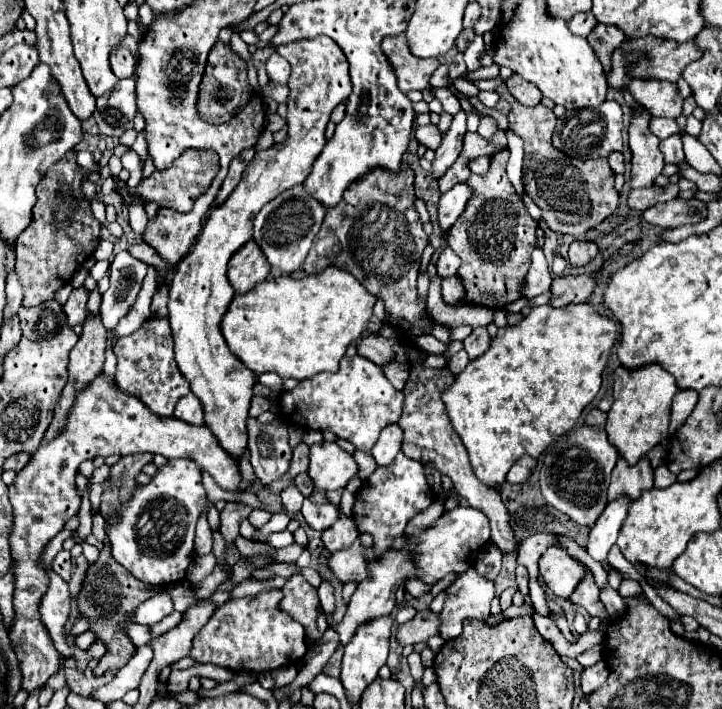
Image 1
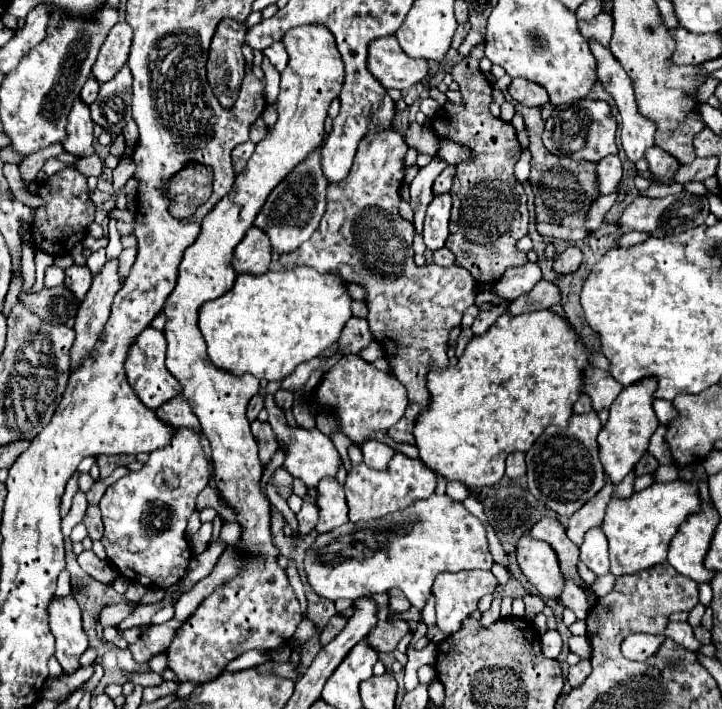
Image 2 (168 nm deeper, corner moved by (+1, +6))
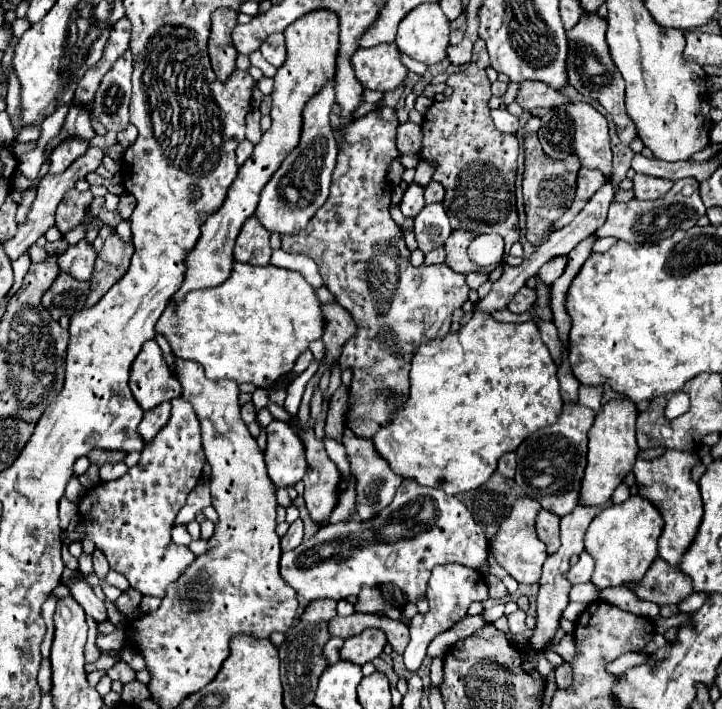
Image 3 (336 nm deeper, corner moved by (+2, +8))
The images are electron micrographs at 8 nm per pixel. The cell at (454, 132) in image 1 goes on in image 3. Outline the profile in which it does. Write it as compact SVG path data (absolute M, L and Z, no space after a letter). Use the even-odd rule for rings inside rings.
M411 183L403 195L401 201L401 213L405 217L415 217L421 209L425 207L425 199L423 199L423 187Z

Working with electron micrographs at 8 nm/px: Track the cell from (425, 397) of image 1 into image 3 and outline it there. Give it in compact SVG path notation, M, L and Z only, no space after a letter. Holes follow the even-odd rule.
M381 105L365 117L359 117L353 123L347 123L343 129L337 129L335 139L339 145L339 157L337 167L333 171L331 193L301 233L283 237L285 251L307 255L319 265L323 283L333 293L335 301L351 313L357 325L355 335L343 345L337 365L341 369L353 371L349 387L347 427L365 439L371 439L377 429L385 427L391 413L401 407L403 401L409 397L409 365L413 353L417 353L423 341L445 337L449 333L453 311L459 309L469 295L465 275L453 273L445 263L419 267L413 267L409 263L409 249L405 247L403 233L389 215L391 191L385 179L391 161L399 157L395 147L397 125L399 121L395 109Z

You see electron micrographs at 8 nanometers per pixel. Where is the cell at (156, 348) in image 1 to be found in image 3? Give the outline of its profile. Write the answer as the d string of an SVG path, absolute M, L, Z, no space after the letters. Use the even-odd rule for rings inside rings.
M147 341L133 361L129 387L143 411L171 401L173 397L181 397L181 383L165 363L155 341Z

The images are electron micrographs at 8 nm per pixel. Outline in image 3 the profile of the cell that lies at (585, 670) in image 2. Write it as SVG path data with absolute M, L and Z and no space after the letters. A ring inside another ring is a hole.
M563 663L555 669L555 681L557 681L557 687L561 687L561 689L571 685L571 669L567 663Z

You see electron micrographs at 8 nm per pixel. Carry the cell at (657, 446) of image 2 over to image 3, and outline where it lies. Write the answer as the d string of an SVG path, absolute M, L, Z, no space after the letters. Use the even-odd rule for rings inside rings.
M667 449L667 453L663 453L661 457L657 457L653 461L637 459L637 463L633 465L633 475L635 475L637 487L639 487L639 495L645 497L649 503L653 503L665 521L663 533L657 541L659 557L675 567L679 565L683 553L687 551L687 545L693 543L695 533L701 525L701 517L703 517L699 485L691 479L691 469L697 463L701 463L701 457L697 453Z

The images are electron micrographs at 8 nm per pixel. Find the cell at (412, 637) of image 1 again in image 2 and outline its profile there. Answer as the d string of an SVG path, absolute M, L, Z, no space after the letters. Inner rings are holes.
M402 617L396 619L386 619L380 621L370 633L368 633L368 641L372 647L376 647L376 651L384 651L390 653L396 649L396 645L400 643L400 639L404 635L410 633L410 623Z

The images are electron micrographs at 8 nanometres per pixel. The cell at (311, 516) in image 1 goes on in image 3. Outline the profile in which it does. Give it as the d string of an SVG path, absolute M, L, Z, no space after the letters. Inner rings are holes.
M297 519L295 523L291 523L289 531L285 533L285 537L281 539L281 551L293 551L299 543L303 541L303 521Z

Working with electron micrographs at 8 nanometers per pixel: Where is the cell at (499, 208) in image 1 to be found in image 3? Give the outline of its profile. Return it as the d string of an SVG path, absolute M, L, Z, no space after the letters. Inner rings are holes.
M477 39L473 45L473 59L467 69L449 75L447 83L453 87L451 97L433 103L423 119L423 143L421 159L433 163L437 169L433 179L445 187L443 207L451 221L451 235L445 241L447 265L455 273L471 273L481 267L473 265L467 257L469 243L481 233L499 233L509 249L519 239L519 219L515 209L515 175L517 175L517 155L519 141L515 135L501 133L491 119L489 99L491 83L487 79L489 55L485 41ZM461 207L469 207L467 217L457 217Z

